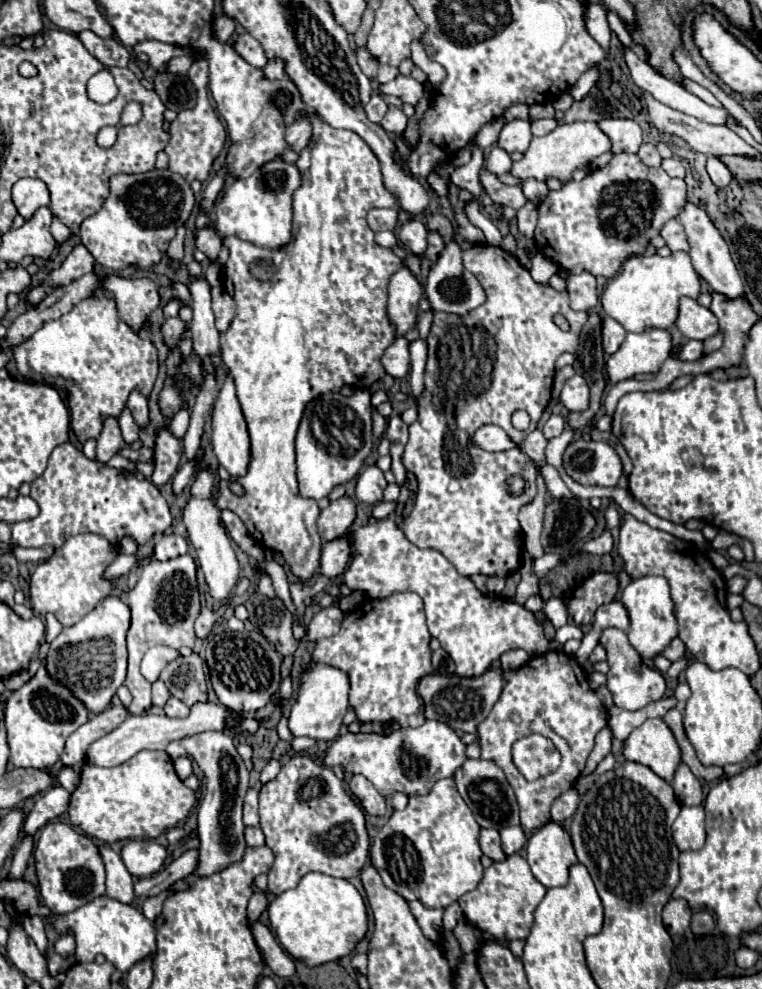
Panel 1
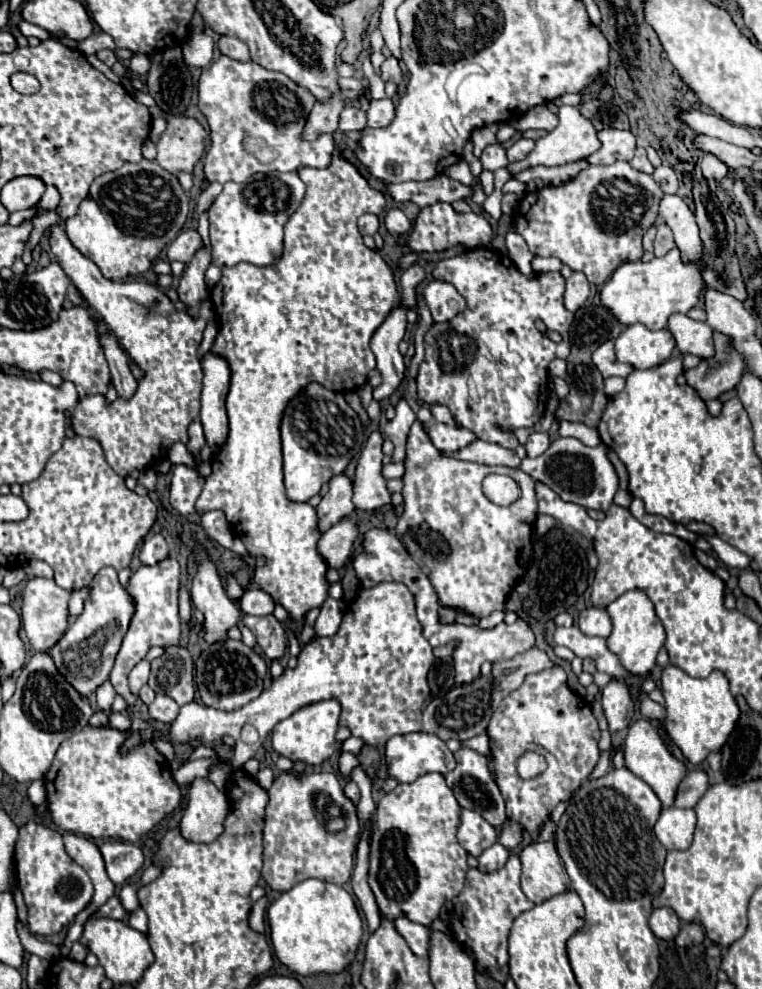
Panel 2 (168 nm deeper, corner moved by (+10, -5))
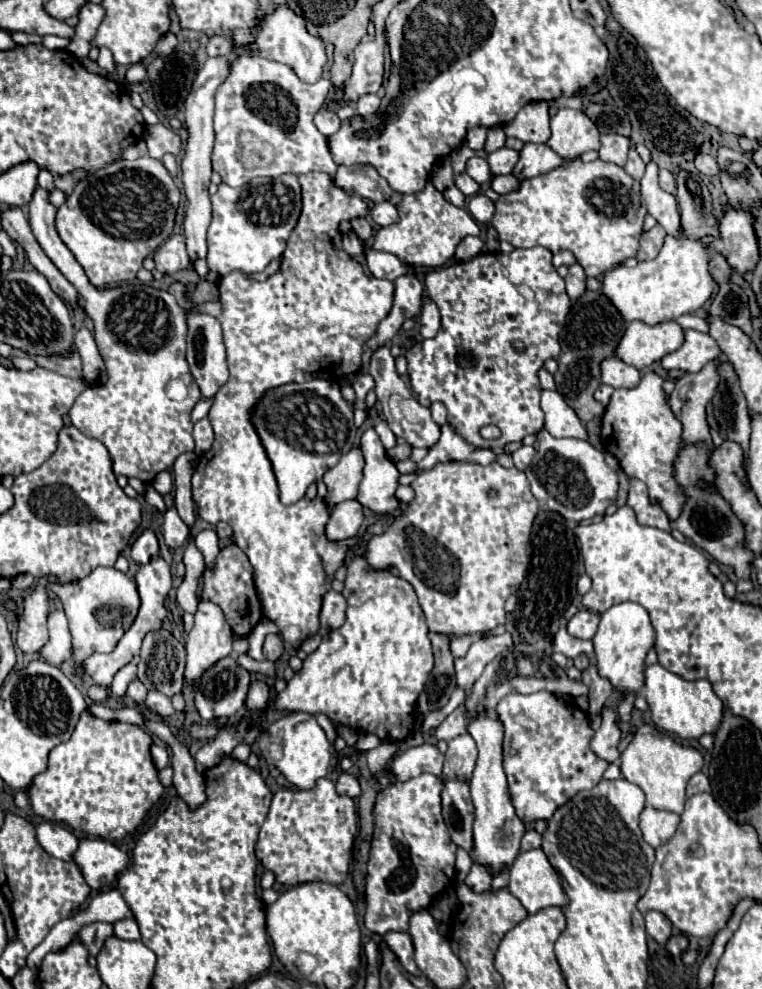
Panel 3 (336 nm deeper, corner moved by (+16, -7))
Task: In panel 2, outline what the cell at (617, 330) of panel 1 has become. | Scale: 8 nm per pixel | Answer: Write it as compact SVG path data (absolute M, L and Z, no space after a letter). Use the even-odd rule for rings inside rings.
M606 341L604 345L600 345L594 355L592 355L592 361L594 365L600 369L600 373L604 377L628 377L628 373L634 371L632 365L626 365L626 363L618 363L616 355L614 355L614 343L612 341Z

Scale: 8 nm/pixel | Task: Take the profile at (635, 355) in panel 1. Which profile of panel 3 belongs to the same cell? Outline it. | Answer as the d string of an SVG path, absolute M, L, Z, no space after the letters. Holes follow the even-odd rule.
M632 321L616 347L616 357L636 369L644 369L676 351L680 343L684 343L684 331L676 321L664 321L654 327Z

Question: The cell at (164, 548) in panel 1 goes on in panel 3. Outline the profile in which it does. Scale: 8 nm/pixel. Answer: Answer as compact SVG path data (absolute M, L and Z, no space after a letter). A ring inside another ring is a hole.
M144 531L132 545L132 559L140 565L148 563L154 555L158 555L158 539L154 531Z

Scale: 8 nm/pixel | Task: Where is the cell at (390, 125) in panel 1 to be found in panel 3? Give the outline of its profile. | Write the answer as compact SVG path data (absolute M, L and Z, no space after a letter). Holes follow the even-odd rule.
M366 95L366 97L360 97L358 99L358 109L356 111L358 111L360 117L368 119L368 117L372 117L378 111L378 107L380 107L380 97Z

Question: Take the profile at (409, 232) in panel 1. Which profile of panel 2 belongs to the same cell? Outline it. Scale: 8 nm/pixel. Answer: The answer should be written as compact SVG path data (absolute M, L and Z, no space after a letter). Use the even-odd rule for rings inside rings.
M390 209L388 213L386 213L386 217L384 217L384 225L386 225L386 229L390 231L390 235L392 237L402 237L404 233L408 233L410 231L410 227L412 227L412 223L410 223L410 219L400 211L400 209Z

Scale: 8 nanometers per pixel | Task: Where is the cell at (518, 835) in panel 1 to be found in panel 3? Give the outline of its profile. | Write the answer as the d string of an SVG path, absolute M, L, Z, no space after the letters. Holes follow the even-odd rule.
M474 863L464 883L468 883L468 885L470 885L474 891L478 891L478 893L480 893L480 891L488 891L488 889L490 889L490 883L492 883L492 873L490 873L490 869L488 869L486 865Z

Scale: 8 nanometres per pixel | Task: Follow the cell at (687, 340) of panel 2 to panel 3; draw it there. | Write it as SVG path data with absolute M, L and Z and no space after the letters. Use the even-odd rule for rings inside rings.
M694 329L684 331L684 345L662 359L664 369L682 369L686 373L700 371L708 361L720 355L718 343L708 335Z

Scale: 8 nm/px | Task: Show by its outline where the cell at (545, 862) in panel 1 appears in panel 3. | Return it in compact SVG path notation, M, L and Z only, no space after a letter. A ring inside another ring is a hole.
M542 849L520 853L510 869L510 893L520 899L528 913L536 913L544 907L564 907L568 895L562 889L558 871L550 865Z

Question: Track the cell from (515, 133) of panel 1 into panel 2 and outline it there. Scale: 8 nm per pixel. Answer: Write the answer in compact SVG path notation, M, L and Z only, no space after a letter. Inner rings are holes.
M500 143L488 145L480 155L480 163L482 163L482 169L486 169L486 171L496 171L500 167L506 167L508 159L506 159L504 147Z

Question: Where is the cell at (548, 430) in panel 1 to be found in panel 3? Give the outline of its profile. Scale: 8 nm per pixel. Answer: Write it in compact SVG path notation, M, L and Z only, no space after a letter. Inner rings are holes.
M522 445L518 451L514 451L514 453L512 453L512 459L514 459L516 469L524 471L524 469L528 467L528 463L532 461L534 453L536 453L536 449L534 449L534 447L528 447L528 445Z

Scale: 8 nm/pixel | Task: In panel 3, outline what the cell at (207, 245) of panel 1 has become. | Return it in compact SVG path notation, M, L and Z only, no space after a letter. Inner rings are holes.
M184 235L168 237L158 247L158 251L154 253L154 263L156 263L156 269L160 273L164 273L164 275L172 275L178 269L184 269L190 263L188 255L186 255L186 239L184 239Z

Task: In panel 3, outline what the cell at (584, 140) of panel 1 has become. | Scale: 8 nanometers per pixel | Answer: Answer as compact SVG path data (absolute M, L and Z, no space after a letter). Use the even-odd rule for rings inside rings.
M560 109L552 121L552 137L546 145L564 159L574 159L584 151L598 149L598 129L584 115L584 111L576 109Z

